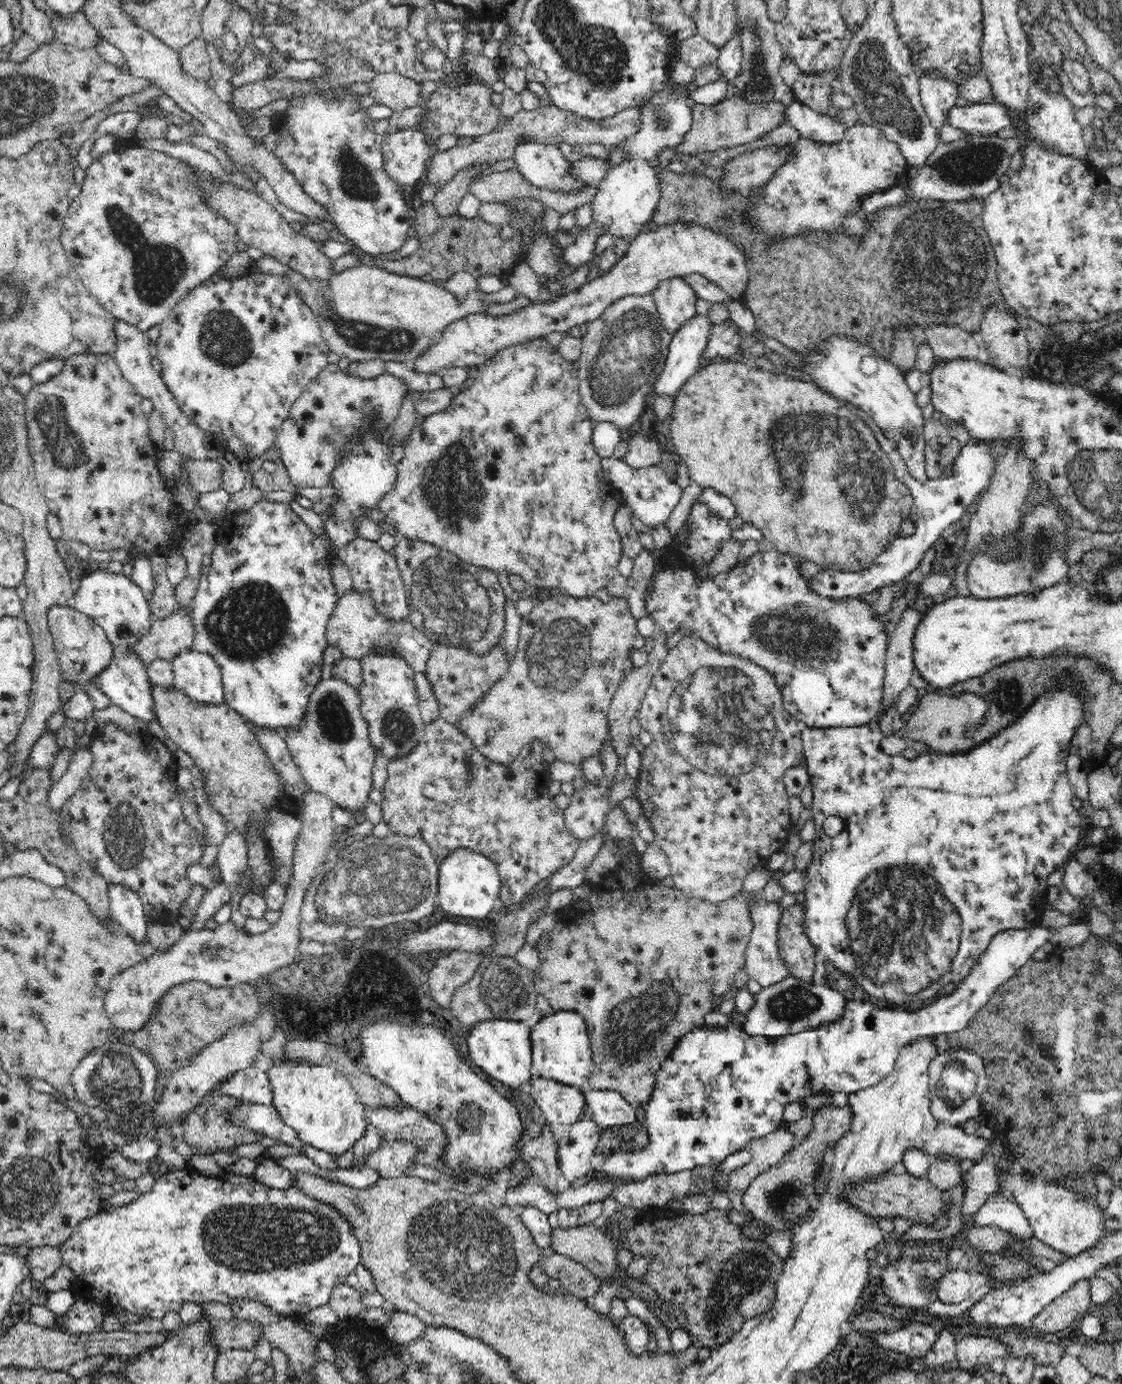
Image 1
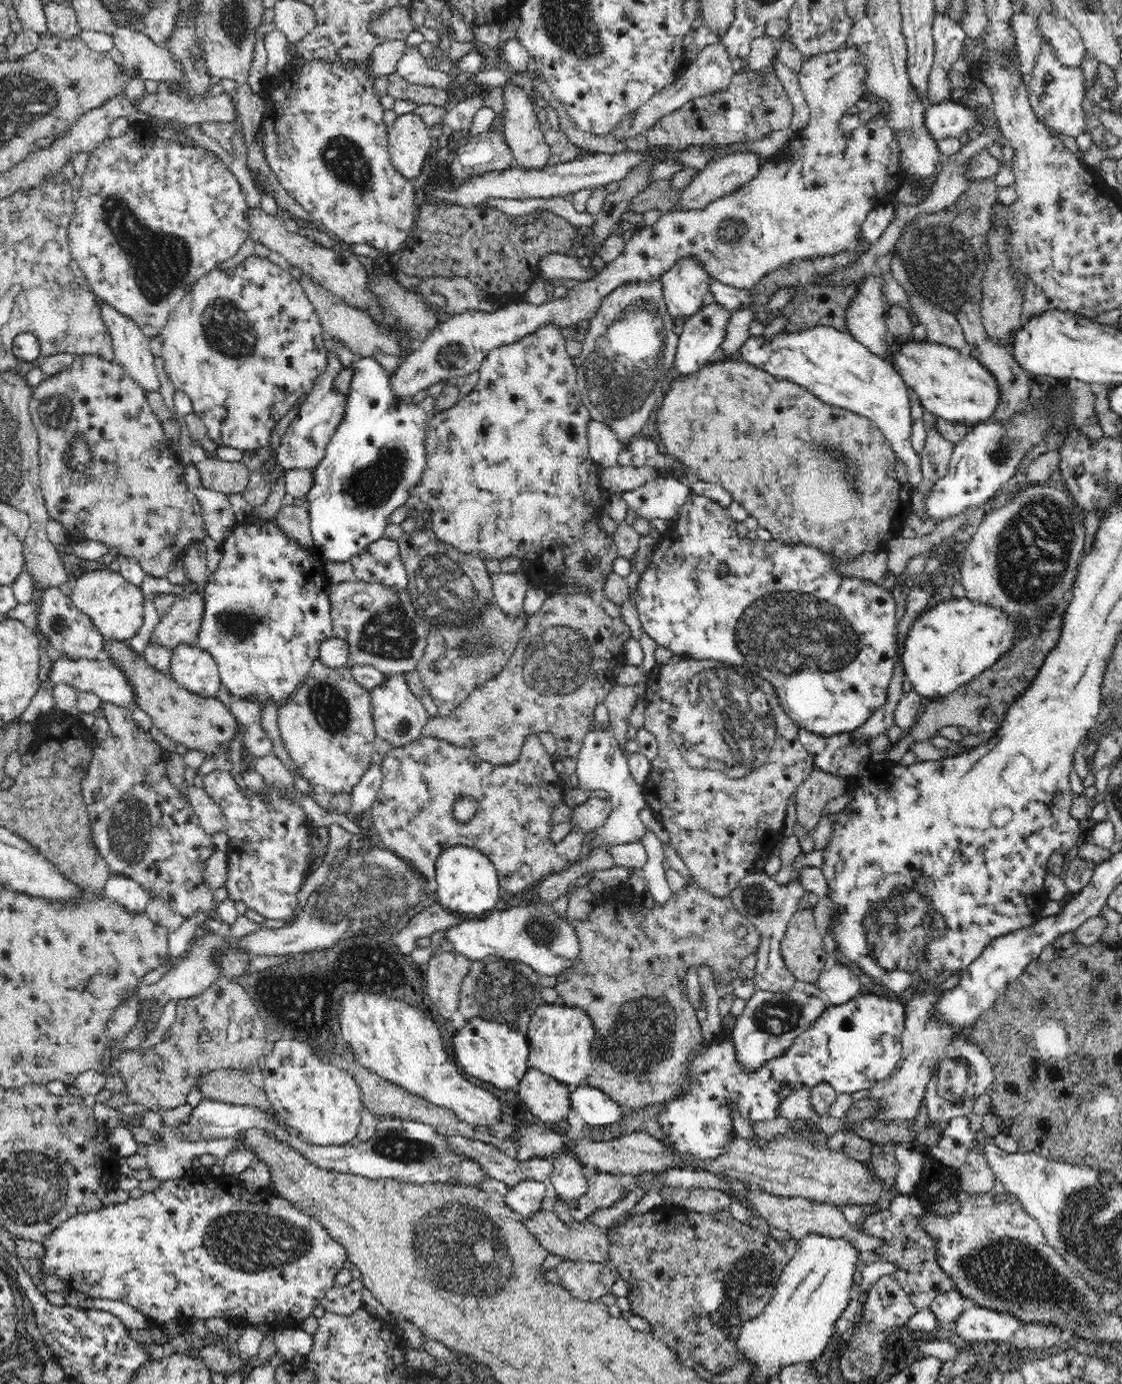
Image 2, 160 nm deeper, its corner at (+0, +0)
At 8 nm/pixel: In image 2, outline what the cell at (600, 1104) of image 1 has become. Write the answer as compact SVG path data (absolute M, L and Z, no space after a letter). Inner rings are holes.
M582 1084L571 1091L573 1109L585 1124L603 1130L624 1118L621 1104L597 1087Z

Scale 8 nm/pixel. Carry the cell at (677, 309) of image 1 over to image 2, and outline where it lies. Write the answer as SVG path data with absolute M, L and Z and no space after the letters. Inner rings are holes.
M684 261L663 274L662 301L673 320L684 320L693 316L702 307L702 296L706 294L706 282L711 280L694 261Z

